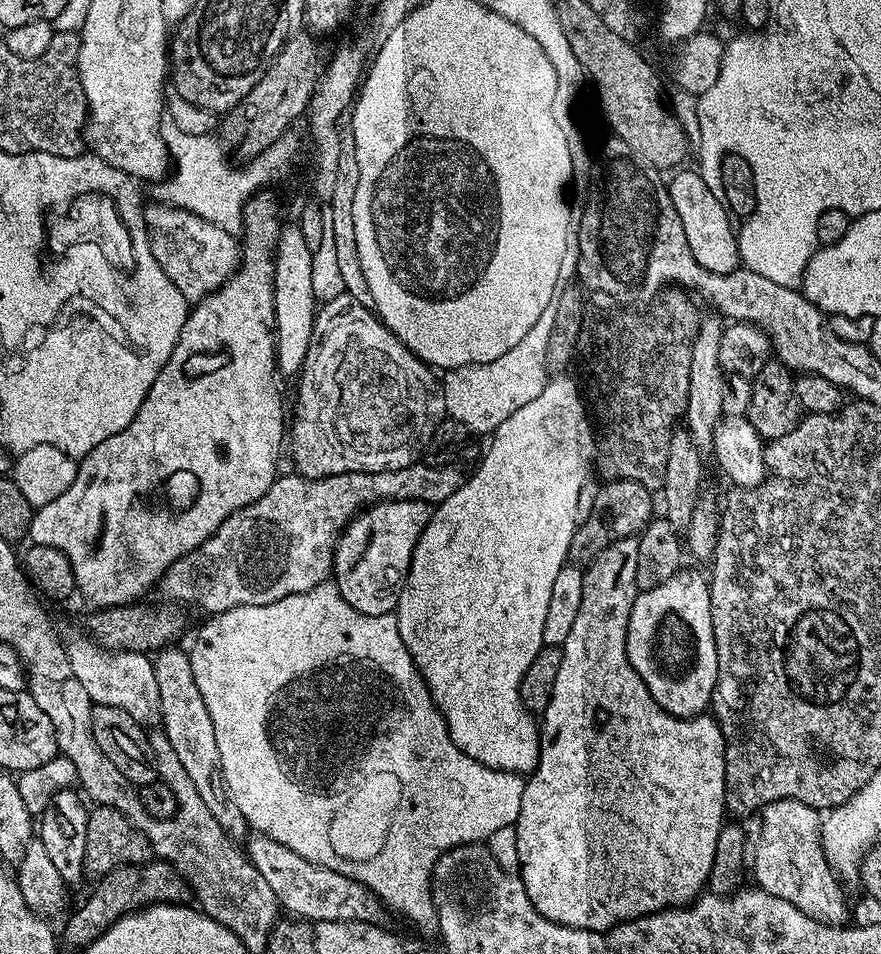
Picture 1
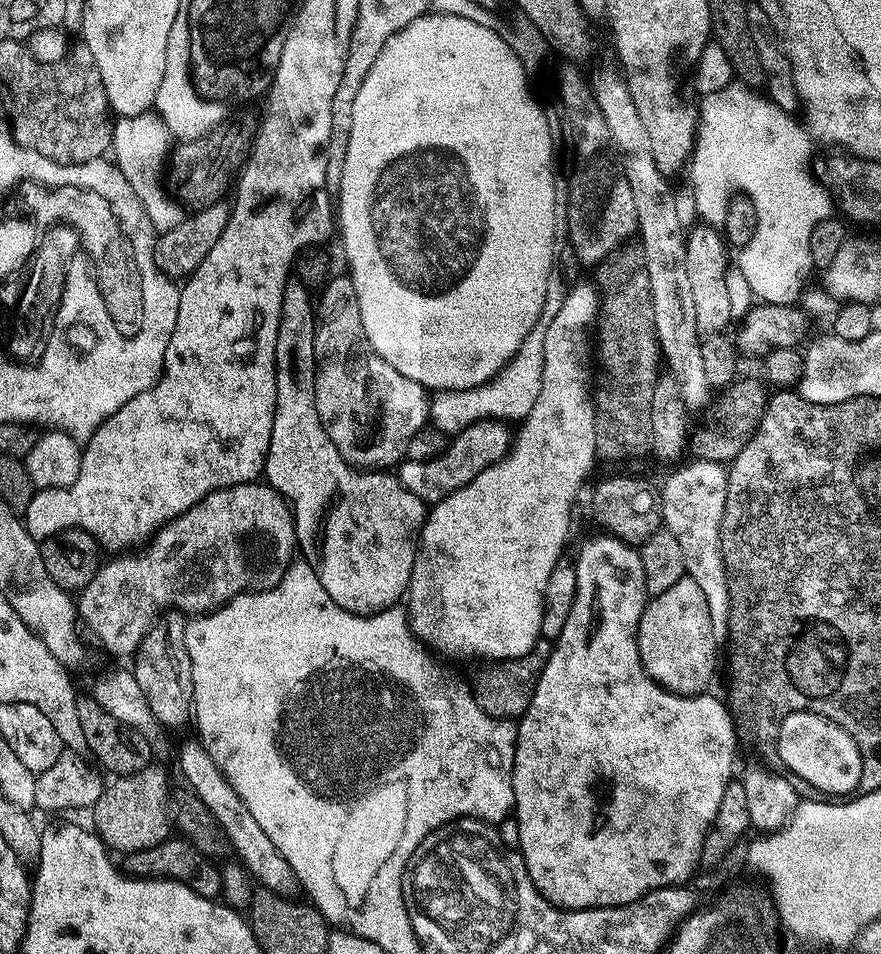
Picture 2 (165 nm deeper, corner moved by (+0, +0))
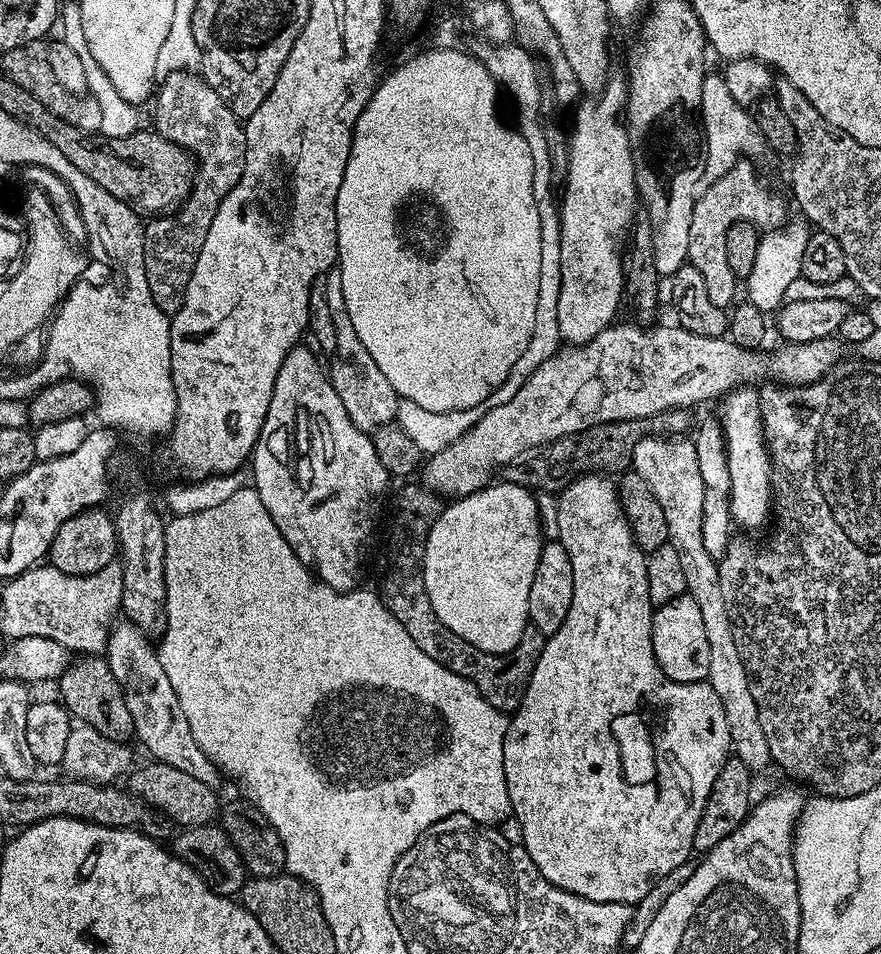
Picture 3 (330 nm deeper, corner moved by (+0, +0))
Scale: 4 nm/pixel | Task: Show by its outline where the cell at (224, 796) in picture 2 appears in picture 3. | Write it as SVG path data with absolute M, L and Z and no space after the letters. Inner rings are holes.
M127 618L113 623L108 634L106 659L114 678L118 678L118 686L122 686L124 691L135 739L144 743L153 761L178 766L178 770L186 770L186 774L198 778L198 782L203 784L219 785L222 773L200 749L198 742L194 742L194 734L190 734L190 722L186 722L186 714L182 714L178 694L174 694L174 686L170 686L166 670L162 670L157 649L150 643L146 634Z

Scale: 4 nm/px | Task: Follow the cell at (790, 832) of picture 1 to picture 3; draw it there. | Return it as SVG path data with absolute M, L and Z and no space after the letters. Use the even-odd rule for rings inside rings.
M649 434L638 442L632 455L631 471L637 472L654 490L654 498L662 505L666 514L668 538L678 550L678 559L682 561L682 570L686 573L687 595L698 602L702 610L702 623L706 625L706 639L710 641L710 670L707 683L718 694L722 710L726 710L726 722L730 726L732 752L735 759L746 762L753 774L774 760L769 733L762 730L761 715L754 702L752 679L748 676L748 667L740 657L736 645L736 630L730 622L726 610L726 598L722 598L720 570L717 561L712 560L702 542L703 518L703 482L699 470L696 446L688 438L669 438L664 434Z

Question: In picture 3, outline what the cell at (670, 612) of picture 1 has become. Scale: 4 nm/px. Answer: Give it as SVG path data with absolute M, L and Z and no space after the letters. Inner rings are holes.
M690 595L674 598L674 602L659 605L652 614L652 645L658 666L674 682L679 684L698 684L707 681L710 670L710 641L706 639L706 625L702 623L702 610Z

